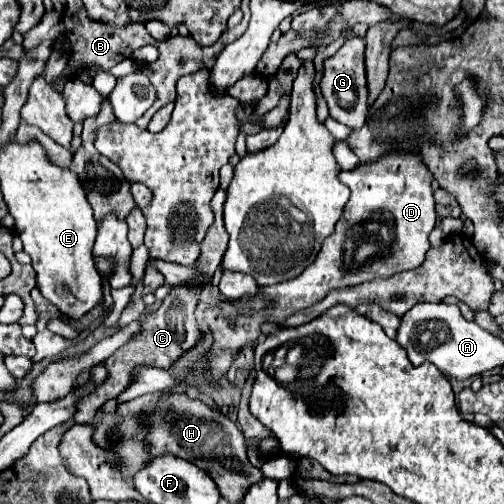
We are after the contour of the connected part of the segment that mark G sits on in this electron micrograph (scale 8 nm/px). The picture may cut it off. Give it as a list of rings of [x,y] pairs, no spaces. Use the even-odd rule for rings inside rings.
[[[348,37],[344,45],[328,59],[324,59],[324,71],[320,79],[320,93],[324,95],[330,117],[338,123],[350,125],[352,129],[360,129],[366,121],[368,113],[368,87],[366,87],[366,71],[364,71],[364,47],[366,43],[360,37]]]

